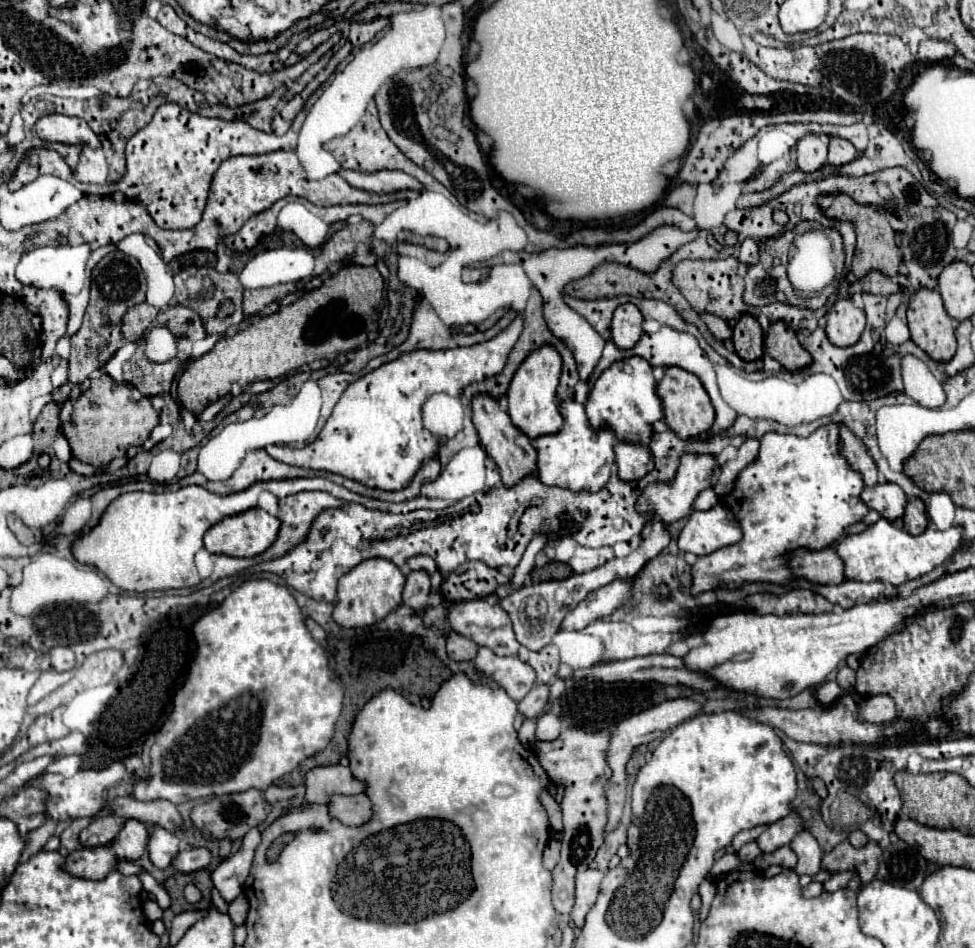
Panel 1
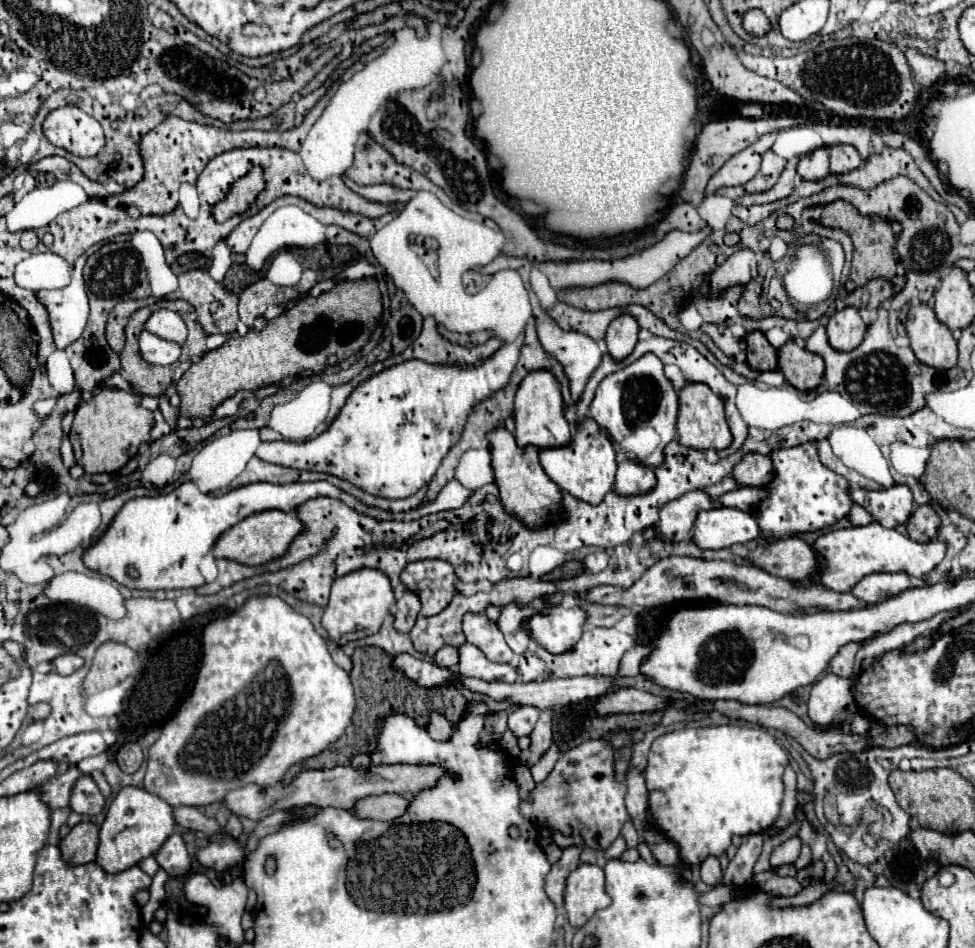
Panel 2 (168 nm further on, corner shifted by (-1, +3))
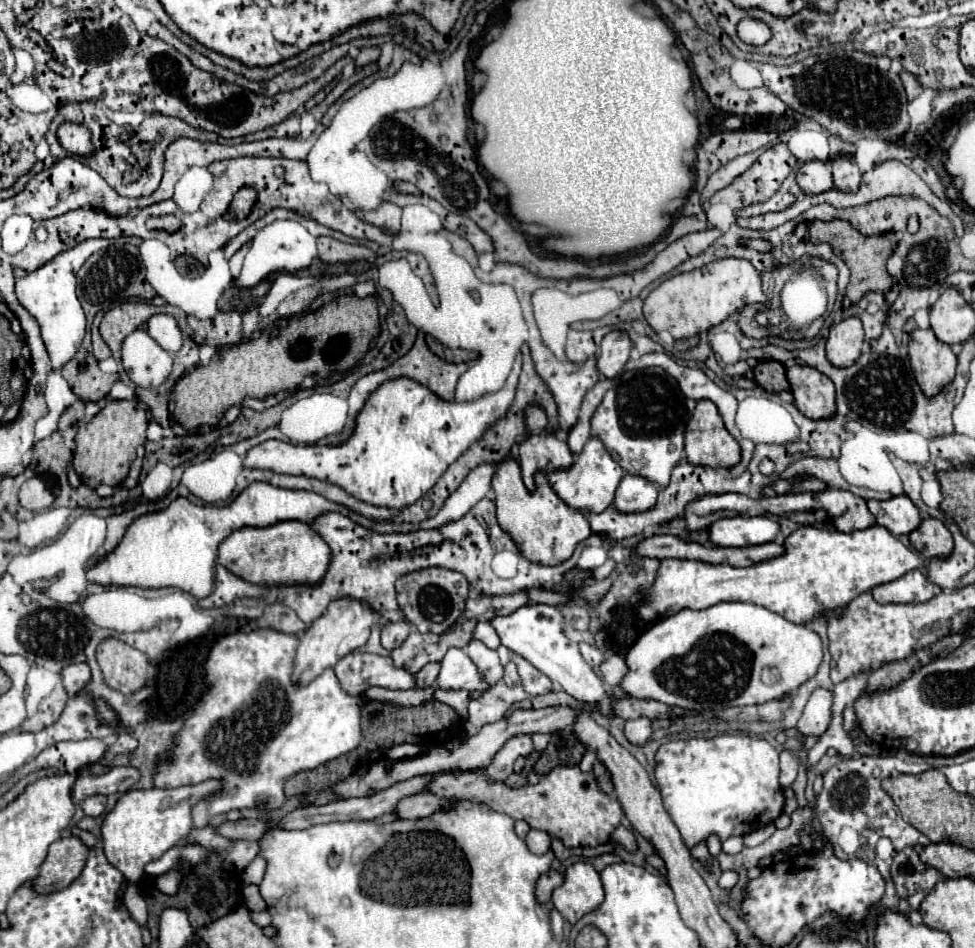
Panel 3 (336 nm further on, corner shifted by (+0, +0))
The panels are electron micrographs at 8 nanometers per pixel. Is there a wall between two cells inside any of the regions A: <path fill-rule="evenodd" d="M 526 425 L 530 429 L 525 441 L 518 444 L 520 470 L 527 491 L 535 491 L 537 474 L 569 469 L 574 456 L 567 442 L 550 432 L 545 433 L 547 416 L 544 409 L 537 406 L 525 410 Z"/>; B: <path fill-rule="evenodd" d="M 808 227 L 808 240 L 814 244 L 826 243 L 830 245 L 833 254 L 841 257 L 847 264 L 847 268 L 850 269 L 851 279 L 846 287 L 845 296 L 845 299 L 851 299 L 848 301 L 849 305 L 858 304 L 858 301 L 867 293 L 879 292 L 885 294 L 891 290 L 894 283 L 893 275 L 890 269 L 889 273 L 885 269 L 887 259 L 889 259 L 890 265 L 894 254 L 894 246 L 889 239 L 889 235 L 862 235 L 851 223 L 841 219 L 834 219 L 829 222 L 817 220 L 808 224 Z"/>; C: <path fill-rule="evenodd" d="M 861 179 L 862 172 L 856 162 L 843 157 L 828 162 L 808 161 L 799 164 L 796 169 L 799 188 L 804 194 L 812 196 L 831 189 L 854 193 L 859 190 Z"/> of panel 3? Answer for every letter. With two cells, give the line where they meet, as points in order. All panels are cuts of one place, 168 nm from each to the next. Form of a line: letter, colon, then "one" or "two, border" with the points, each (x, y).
A: one
B: one
C: two, border (829, 161), (831, 175), (834, 188)

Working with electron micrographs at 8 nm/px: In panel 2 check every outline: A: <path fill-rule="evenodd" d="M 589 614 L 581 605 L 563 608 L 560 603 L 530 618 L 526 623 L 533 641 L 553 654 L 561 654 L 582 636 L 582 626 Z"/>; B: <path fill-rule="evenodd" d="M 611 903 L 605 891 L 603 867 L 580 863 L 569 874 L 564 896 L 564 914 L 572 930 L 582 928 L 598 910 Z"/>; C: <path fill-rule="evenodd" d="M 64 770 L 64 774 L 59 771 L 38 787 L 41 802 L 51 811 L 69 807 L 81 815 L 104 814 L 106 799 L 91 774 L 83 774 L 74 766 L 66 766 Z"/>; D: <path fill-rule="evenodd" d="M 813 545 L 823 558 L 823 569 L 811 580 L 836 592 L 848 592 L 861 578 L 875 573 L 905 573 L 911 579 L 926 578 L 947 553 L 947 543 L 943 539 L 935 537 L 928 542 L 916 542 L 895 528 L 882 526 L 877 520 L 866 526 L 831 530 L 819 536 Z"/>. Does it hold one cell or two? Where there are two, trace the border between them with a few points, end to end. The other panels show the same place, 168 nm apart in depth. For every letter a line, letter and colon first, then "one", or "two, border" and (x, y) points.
A: one
B: one
C: two, border (83, 774), (72, 785), (68, 801), (69, 806)
D: one

